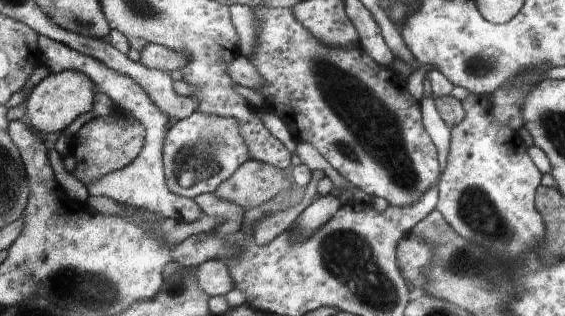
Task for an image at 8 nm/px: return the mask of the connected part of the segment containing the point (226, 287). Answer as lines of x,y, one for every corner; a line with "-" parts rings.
219,260
206,261
196,268
197,286
208,297
224,296
234,289
232,278
223,262
219,262

